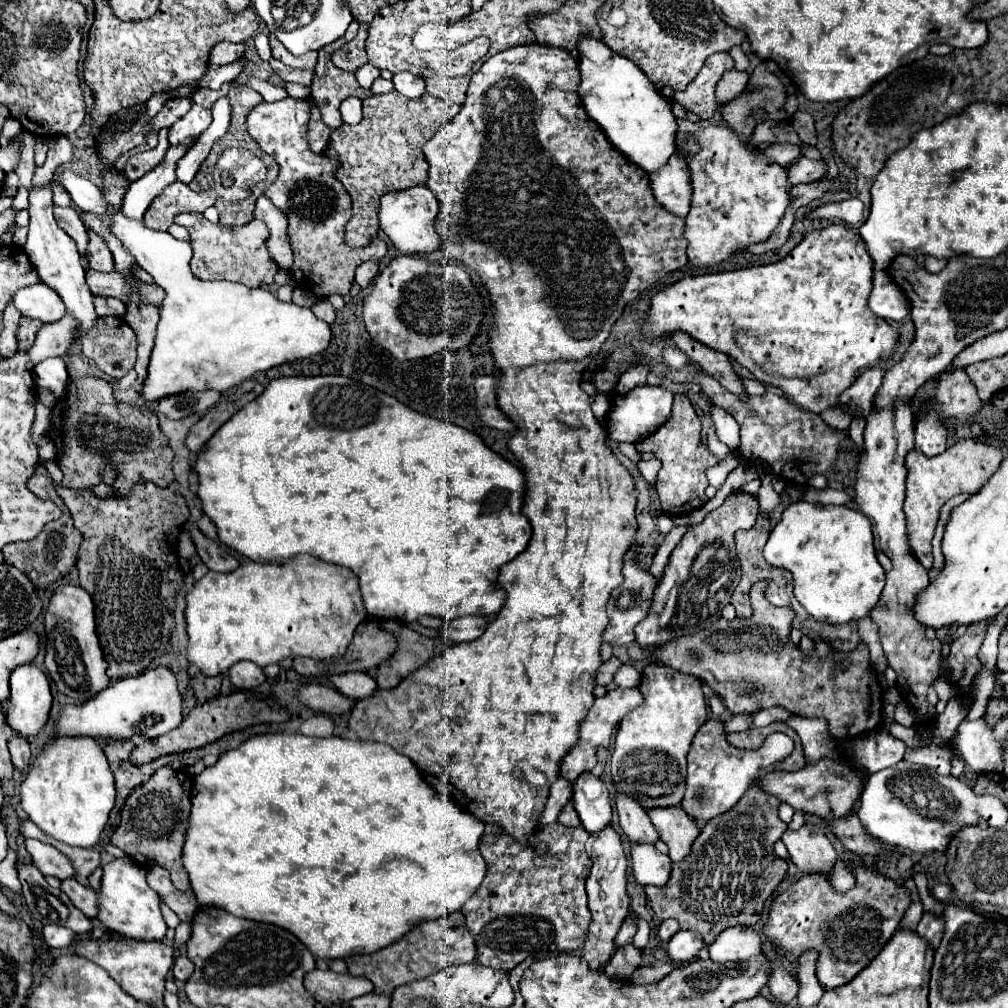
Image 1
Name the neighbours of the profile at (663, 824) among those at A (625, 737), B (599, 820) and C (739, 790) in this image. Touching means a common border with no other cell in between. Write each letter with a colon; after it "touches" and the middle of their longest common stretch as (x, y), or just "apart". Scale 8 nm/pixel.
A: touches (663, 807)
B: apart
C: touches (691, 816)

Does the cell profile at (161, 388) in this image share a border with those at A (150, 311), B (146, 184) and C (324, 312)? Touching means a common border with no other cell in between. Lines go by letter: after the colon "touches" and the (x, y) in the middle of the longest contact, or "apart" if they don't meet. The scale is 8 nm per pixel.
A: touches (152, 349)
B: touches (130, 216)
C: touches (319, 318)

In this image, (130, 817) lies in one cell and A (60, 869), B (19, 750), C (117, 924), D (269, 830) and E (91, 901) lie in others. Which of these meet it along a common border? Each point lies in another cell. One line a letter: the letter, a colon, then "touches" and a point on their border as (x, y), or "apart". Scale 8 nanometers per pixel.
A: apart
B: apart
C: touches (137, 862)
D: touches (185, 837)
E: apart

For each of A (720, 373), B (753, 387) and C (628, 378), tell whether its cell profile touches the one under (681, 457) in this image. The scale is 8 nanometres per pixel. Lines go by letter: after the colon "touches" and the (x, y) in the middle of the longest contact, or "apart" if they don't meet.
A: apart
B: apart
C: apart

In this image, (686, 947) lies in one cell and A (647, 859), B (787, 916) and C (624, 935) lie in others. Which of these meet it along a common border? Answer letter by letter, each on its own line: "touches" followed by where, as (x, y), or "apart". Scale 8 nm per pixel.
A: apart
B: apart
C: apart

